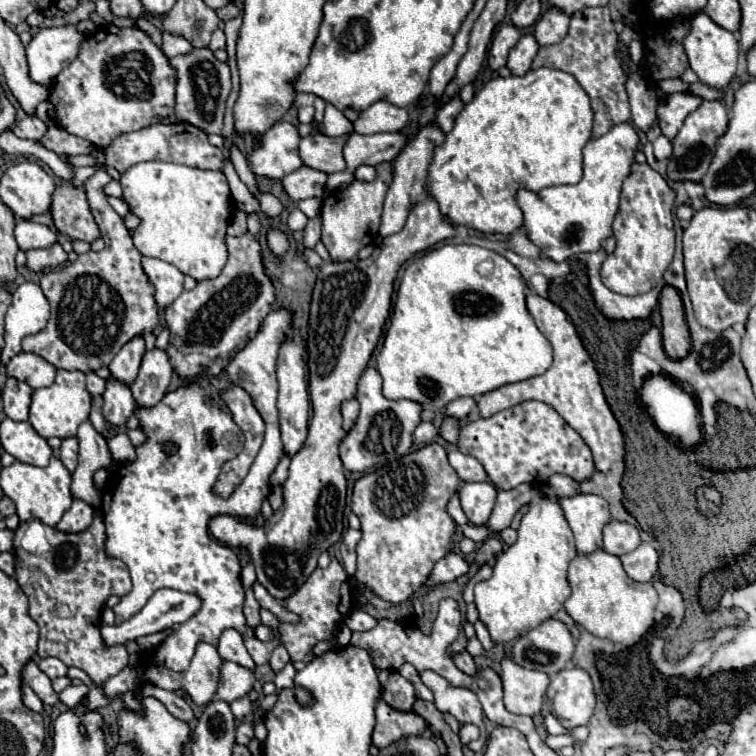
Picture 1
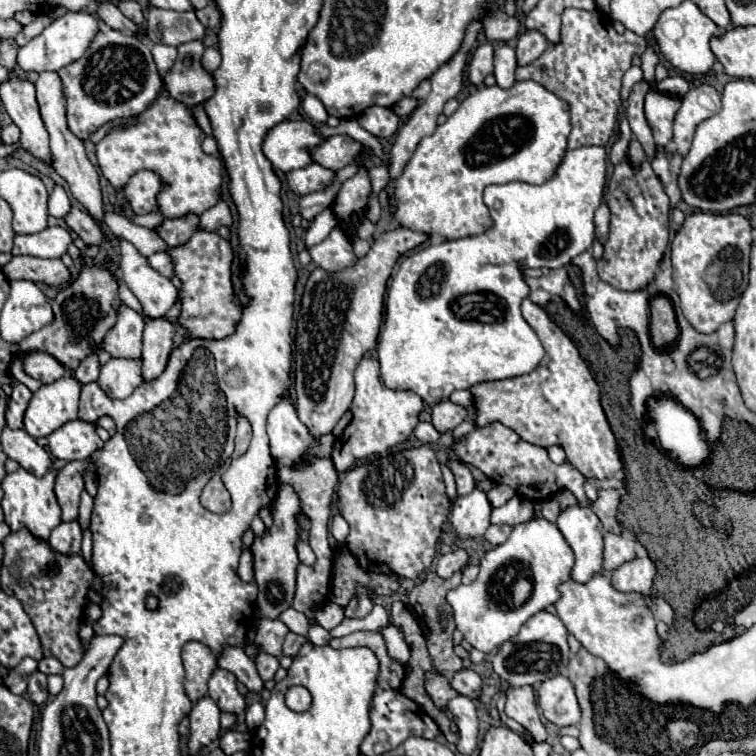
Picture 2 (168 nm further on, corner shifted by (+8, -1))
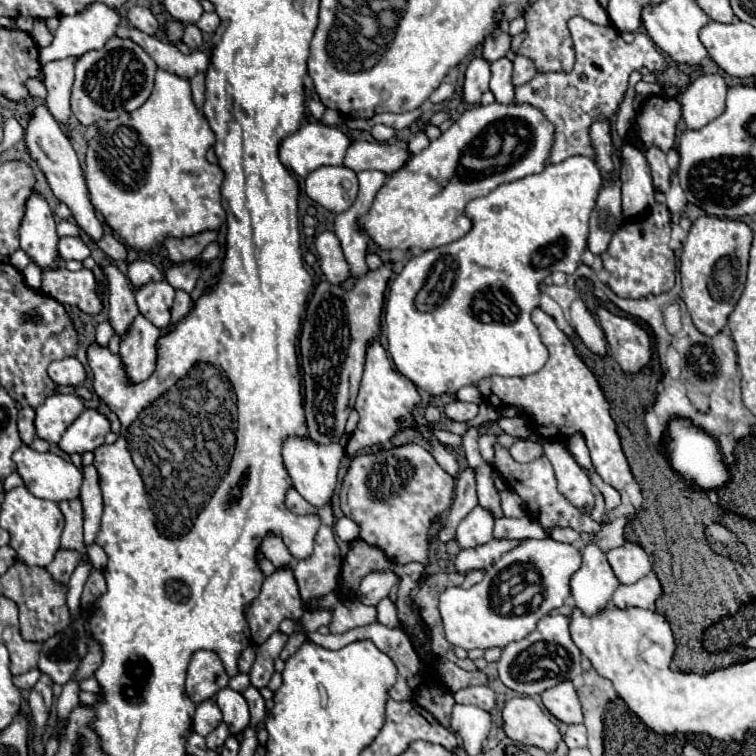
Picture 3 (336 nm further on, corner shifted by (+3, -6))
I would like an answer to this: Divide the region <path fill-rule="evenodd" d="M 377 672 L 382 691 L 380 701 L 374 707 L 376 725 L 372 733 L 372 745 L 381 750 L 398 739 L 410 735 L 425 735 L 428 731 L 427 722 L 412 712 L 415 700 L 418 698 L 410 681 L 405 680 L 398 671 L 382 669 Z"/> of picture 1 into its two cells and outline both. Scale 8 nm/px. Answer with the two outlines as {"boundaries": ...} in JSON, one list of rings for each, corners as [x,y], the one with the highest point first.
{"boundaries":[[[[382,669],[377,672],[382,688],[380,700],[397,711],[412,712],[415,700],[418,698],[410,681],[405,680],[398,671]]],[[[380,700],[374,707],[376,725],[372,733],[372,745],[378,749],[410,735],[422,736],[428,731],[427,722],[414,712],[397,711]]]]}

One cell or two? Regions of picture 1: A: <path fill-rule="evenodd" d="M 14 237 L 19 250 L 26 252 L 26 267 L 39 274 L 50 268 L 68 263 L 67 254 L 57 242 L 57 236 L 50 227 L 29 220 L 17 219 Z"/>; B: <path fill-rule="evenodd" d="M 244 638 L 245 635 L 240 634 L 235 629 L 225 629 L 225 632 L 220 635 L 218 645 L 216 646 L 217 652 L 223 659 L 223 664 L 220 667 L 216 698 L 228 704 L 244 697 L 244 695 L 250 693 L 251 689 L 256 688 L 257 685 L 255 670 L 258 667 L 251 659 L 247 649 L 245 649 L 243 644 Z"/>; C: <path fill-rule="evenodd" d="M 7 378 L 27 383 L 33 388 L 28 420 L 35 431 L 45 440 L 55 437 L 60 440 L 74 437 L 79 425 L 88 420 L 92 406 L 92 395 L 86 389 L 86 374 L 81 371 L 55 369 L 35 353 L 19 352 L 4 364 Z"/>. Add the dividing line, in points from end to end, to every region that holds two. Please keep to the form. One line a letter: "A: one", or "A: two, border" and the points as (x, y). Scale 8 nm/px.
A: two, border (56, 243), (47, 247), (31, 248), (25, 251)
B: two, border (223, 660), (232, 660), (254, 671)
C: two, border (58, 370), (50, 384), (33, 390)

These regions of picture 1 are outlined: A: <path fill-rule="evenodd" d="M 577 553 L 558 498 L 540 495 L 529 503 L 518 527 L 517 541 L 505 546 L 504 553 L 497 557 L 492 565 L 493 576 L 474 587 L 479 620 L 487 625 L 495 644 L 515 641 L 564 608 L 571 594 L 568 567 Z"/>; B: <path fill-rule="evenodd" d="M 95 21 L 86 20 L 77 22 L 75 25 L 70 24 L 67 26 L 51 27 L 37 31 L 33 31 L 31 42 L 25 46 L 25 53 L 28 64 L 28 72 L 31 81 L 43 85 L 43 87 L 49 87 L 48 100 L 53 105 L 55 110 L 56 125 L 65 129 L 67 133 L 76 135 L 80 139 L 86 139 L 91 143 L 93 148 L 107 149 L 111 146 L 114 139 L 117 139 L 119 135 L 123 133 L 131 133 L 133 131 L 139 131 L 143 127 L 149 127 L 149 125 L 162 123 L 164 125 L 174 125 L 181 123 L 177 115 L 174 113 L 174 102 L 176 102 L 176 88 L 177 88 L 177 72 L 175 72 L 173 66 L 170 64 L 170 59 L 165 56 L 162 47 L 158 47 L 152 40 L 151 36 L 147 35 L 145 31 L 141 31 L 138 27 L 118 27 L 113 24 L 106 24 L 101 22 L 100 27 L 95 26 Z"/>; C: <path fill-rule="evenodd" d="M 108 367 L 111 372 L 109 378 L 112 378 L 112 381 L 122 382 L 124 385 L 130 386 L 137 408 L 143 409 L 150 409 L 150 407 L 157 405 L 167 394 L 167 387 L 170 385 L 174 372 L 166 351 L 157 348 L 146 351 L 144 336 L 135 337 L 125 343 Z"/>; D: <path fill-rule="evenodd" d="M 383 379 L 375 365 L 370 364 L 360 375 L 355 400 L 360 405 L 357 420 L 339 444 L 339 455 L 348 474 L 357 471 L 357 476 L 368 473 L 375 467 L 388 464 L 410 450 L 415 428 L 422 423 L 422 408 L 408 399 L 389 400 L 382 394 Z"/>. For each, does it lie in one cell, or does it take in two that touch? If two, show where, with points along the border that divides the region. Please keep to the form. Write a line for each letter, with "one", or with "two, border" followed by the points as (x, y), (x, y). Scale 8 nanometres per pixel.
A: one
B: two, border (96, 29), (79, 45), (74, 59), (54, 77), (49, 87)
C: two, border (146, 351), (142, 356), (136, 376), (130, 385)
D: one

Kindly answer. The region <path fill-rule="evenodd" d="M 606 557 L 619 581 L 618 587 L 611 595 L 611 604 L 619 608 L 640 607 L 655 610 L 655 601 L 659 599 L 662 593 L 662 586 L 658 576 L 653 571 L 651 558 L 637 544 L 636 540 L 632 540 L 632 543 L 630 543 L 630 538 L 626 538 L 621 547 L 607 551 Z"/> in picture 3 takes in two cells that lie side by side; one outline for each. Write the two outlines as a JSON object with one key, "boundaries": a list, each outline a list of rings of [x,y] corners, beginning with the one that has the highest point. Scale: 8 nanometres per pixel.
{"boundaries":[[[[626,538],[621,547],[607,551],[606,557],[619,583],[636,583],[638,579],[653,571],[651,558],[636,540],[630,543],[630,538]]],[[[654,571],[638,579],[636,583],[619,583],[611,595],[611,604],[619,608],[640,607],[655,610],[655,601],[662,593],[662,586]]]]}

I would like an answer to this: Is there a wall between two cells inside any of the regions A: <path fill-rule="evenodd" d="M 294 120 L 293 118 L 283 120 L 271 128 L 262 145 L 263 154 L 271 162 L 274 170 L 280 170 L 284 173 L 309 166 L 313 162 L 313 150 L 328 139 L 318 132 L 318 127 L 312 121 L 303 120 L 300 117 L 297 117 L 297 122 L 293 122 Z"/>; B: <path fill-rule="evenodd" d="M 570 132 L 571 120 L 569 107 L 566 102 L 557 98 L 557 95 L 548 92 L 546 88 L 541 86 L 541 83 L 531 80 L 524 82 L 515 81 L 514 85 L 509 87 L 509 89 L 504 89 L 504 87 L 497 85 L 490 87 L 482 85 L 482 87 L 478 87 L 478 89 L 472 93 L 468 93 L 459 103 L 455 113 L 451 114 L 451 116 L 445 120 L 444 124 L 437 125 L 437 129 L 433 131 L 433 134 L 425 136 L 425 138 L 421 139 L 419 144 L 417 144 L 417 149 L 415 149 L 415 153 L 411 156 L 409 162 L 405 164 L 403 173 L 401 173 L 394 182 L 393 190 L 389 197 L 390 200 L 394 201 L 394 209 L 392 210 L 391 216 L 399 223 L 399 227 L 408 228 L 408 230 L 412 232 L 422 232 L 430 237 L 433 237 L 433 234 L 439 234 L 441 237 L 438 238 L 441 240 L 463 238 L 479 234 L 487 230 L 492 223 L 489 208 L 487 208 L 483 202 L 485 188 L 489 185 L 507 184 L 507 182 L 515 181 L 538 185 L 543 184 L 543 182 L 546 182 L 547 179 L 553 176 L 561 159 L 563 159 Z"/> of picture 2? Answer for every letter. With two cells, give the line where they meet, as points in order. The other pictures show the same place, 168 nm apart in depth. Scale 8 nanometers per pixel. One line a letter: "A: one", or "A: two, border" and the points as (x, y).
A: one
B: one

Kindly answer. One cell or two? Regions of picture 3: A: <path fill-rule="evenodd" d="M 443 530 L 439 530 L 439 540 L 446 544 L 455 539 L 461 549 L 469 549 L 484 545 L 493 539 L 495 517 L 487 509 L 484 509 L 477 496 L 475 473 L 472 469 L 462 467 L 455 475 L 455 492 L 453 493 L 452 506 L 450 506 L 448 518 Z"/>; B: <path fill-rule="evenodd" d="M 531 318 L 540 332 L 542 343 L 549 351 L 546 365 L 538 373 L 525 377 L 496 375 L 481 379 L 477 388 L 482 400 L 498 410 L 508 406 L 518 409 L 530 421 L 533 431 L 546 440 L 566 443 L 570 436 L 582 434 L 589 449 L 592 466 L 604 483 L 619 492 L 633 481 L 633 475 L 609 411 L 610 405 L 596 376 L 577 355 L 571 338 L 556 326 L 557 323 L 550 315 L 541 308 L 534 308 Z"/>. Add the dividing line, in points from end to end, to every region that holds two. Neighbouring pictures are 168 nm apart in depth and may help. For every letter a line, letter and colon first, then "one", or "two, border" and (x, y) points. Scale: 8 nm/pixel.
A: two, border (479, 504), (455, 527), (455, 538)
B: one

